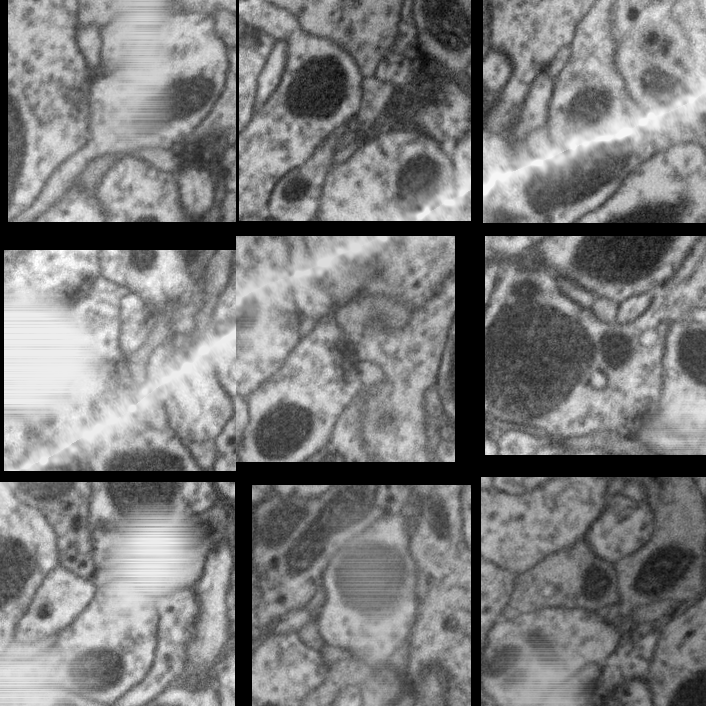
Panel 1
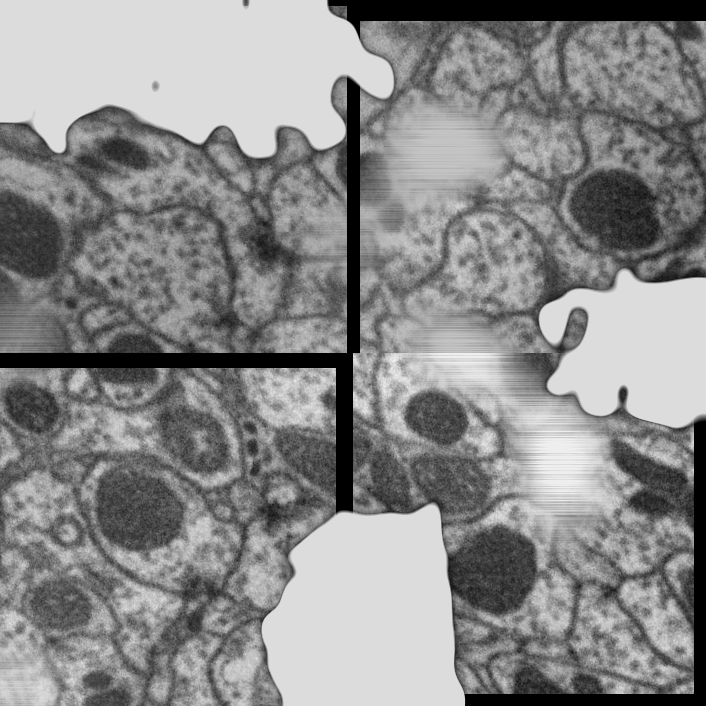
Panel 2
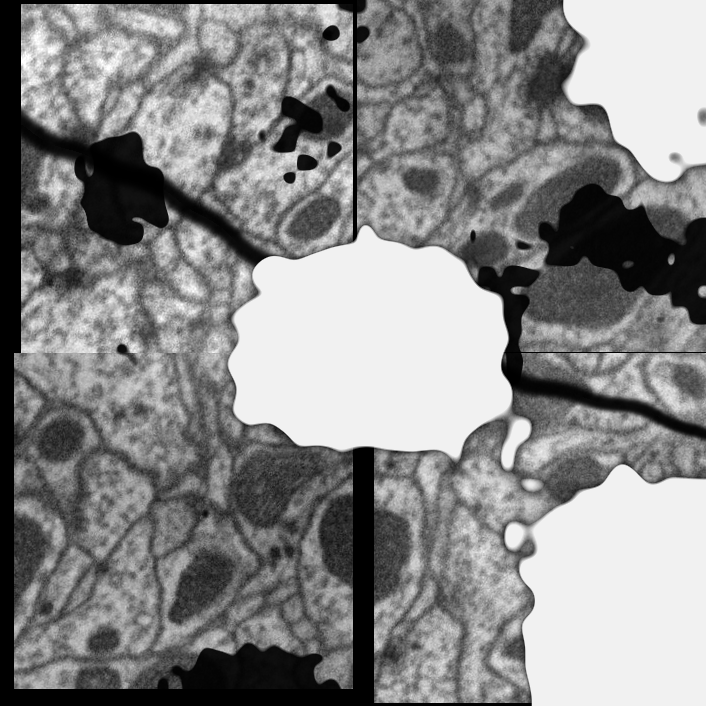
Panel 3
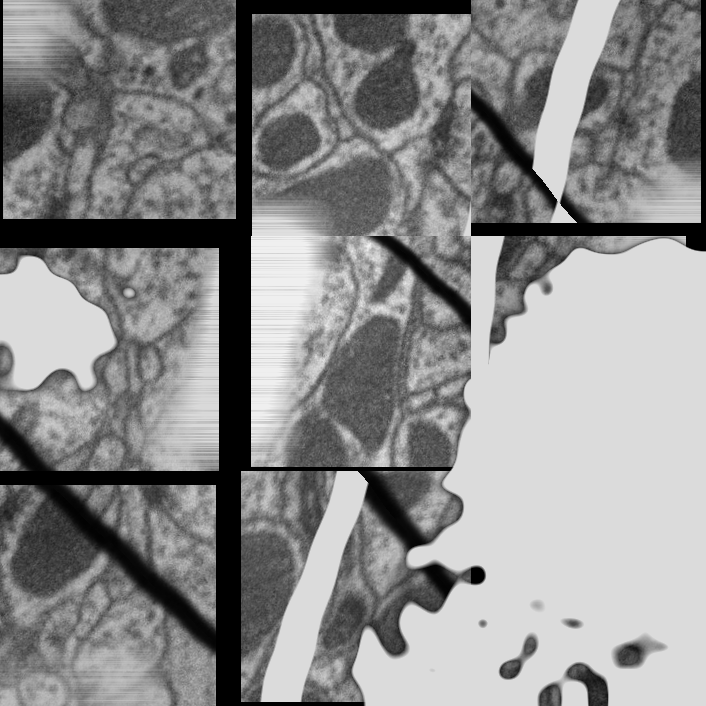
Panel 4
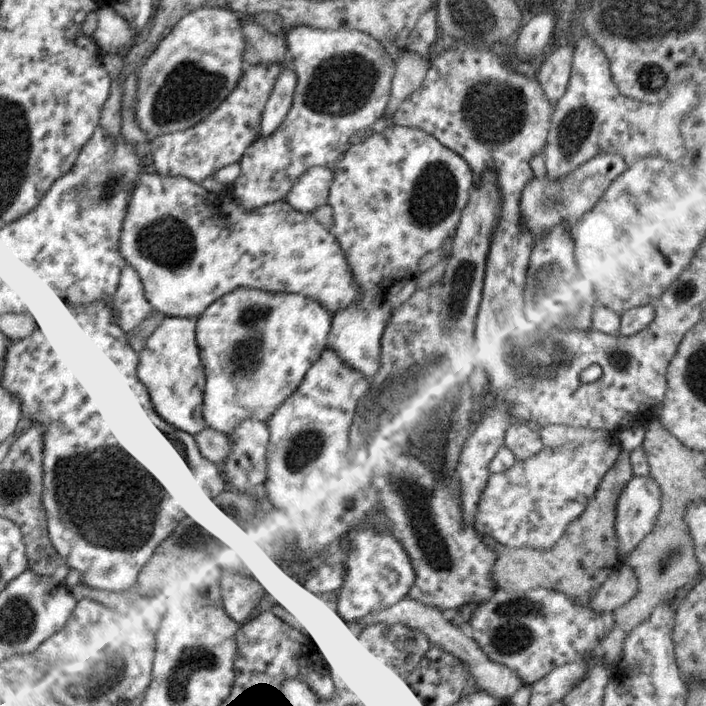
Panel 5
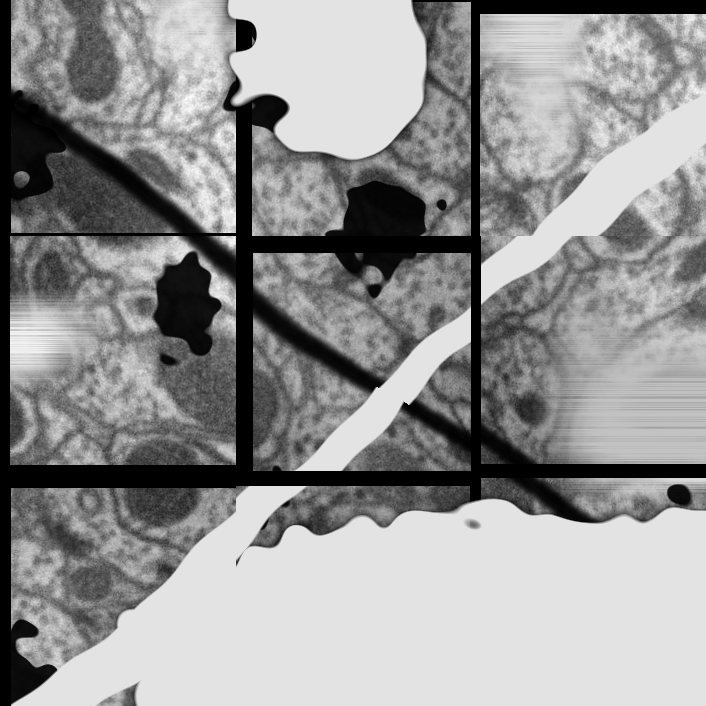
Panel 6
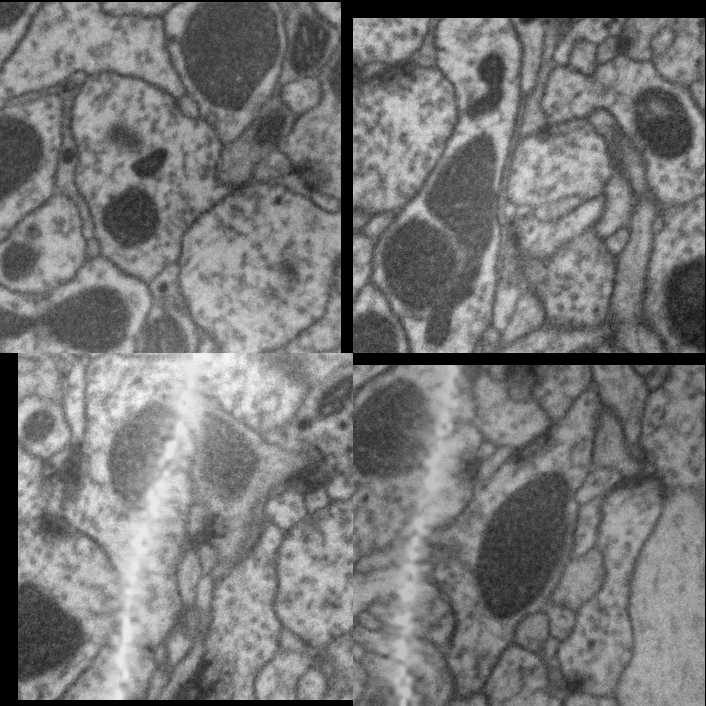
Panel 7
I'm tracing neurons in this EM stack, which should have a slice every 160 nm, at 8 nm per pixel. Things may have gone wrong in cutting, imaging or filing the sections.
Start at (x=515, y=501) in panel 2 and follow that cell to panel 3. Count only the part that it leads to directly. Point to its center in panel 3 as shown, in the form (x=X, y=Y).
(x=196, y=581)

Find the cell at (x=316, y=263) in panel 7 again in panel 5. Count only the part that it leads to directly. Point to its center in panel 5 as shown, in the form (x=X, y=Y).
(x=239, y=596)

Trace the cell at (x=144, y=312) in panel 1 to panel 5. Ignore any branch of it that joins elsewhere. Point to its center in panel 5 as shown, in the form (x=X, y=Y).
(x=129, y=309)

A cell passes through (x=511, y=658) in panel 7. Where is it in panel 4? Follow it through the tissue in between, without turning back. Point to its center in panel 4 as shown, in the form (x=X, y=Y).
(x=43, y=695)

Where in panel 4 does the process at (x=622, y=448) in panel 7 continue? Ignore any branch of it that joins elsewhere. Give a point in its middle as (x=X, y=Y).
(x=98, y=497)

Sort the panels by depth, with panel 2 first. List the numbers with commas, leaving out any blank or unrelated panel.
2, 6, 3, 1, 5, 4, 7

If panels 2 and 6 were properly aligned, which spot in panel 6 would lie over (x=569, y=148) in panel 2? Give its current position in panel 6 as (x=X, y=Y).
(x=552, y=134)

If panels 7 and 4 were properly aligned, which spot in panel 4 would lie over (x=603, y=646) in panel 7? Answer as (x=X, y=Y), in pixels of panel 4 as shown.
(x=143, y=640)

